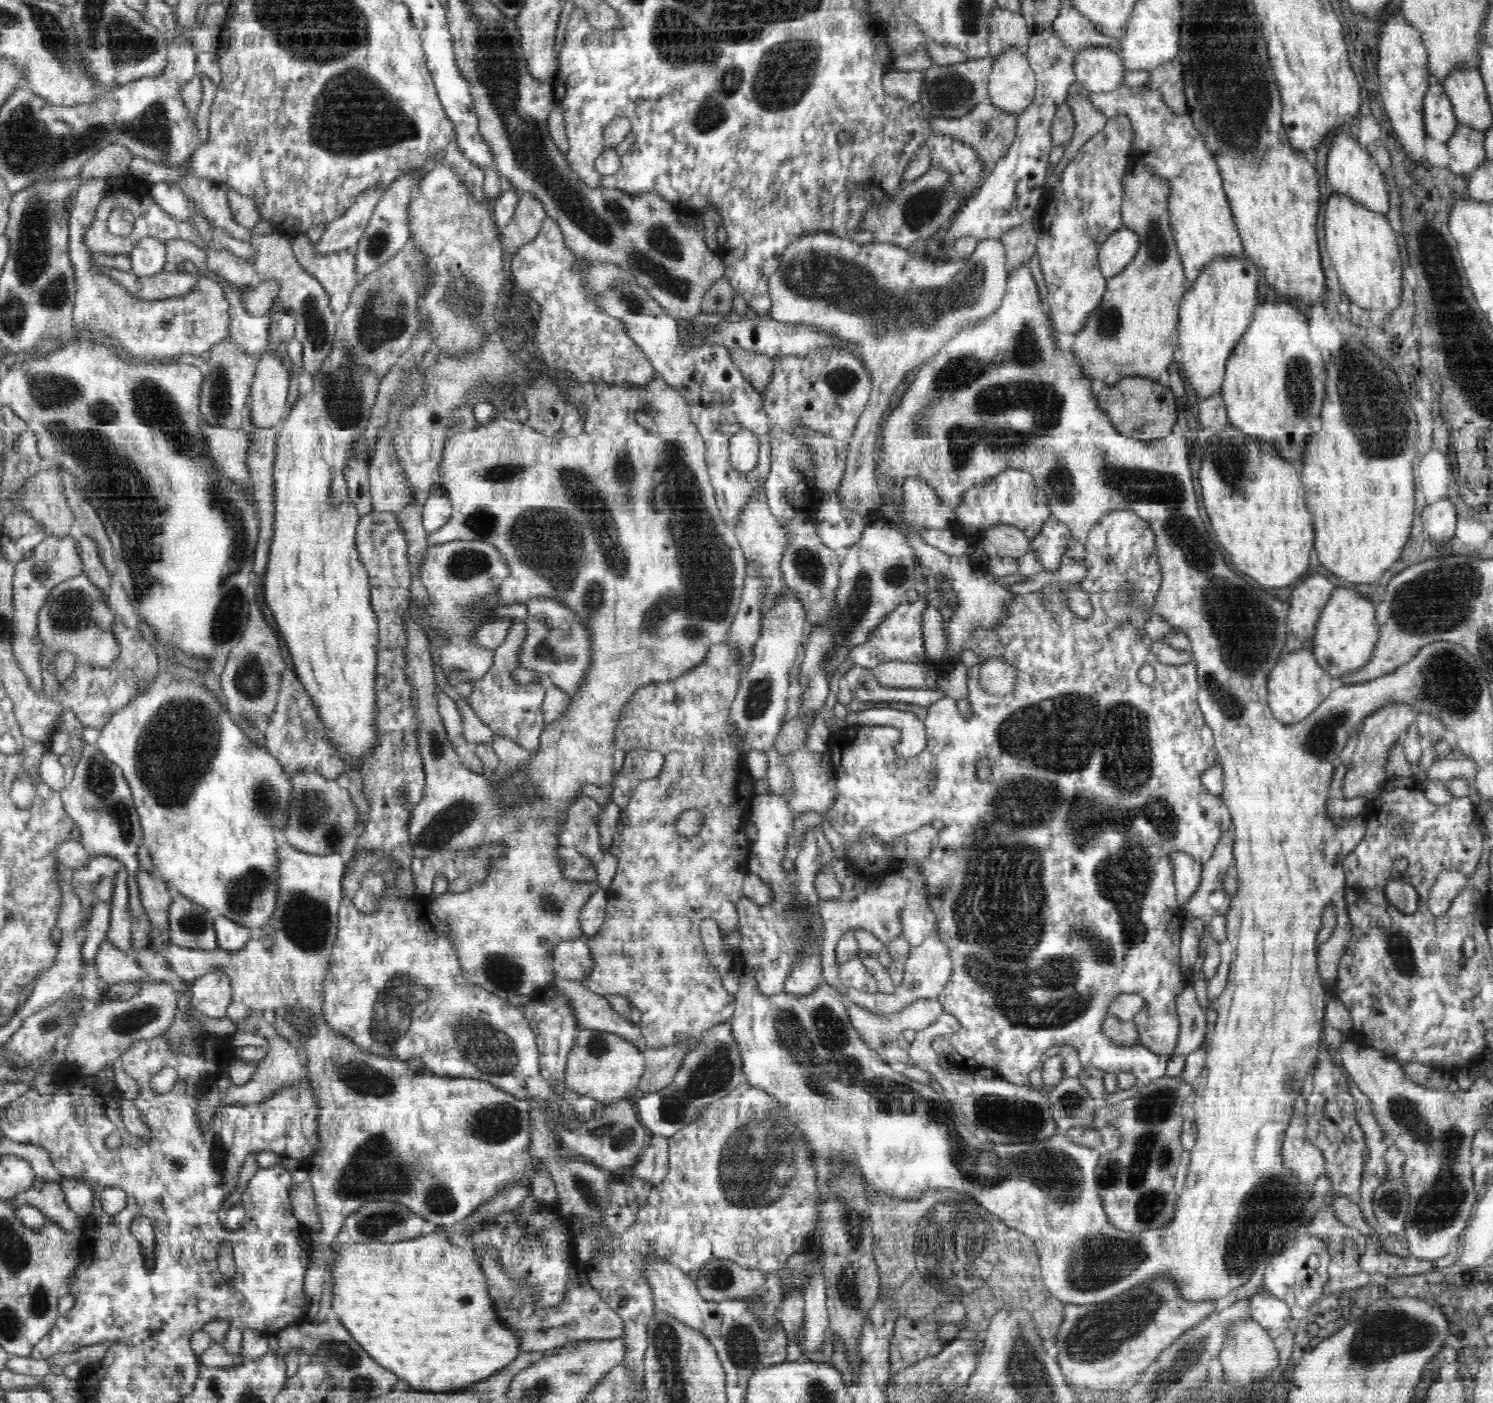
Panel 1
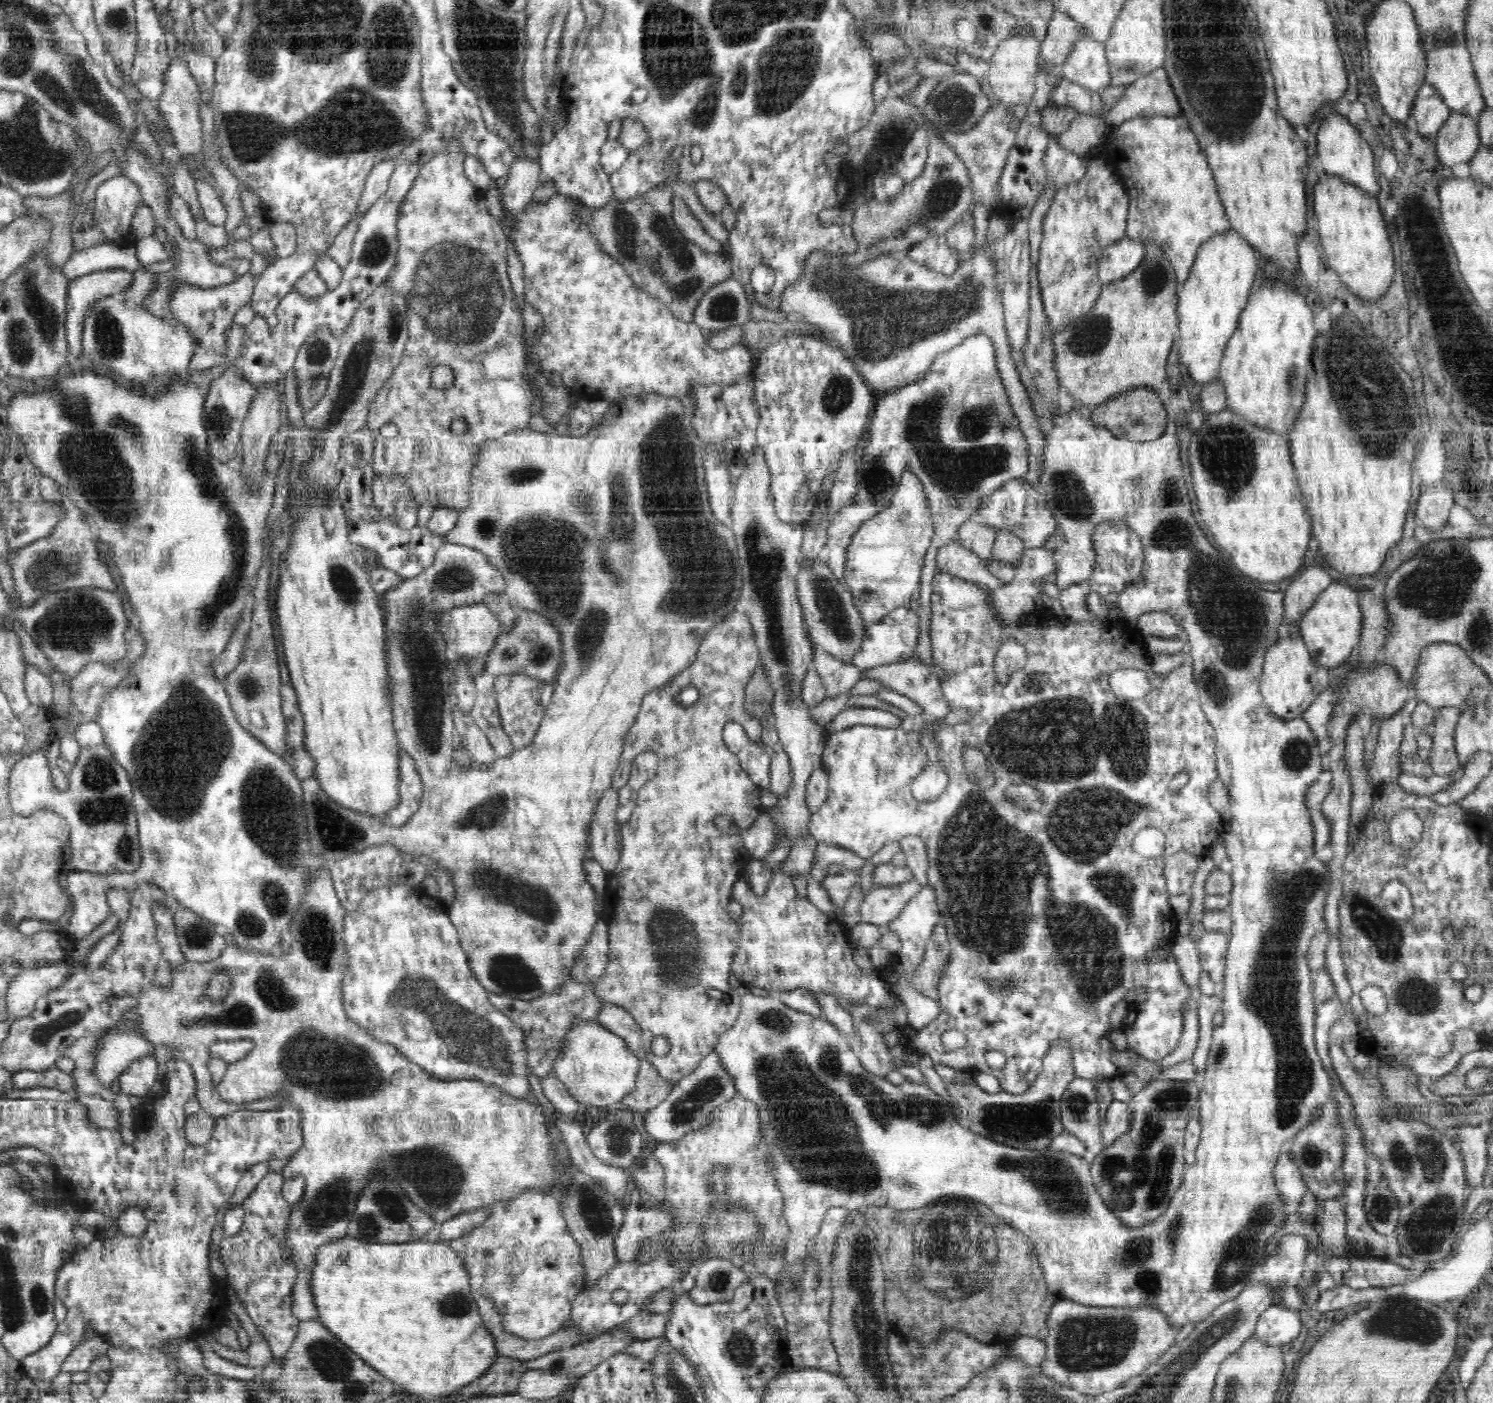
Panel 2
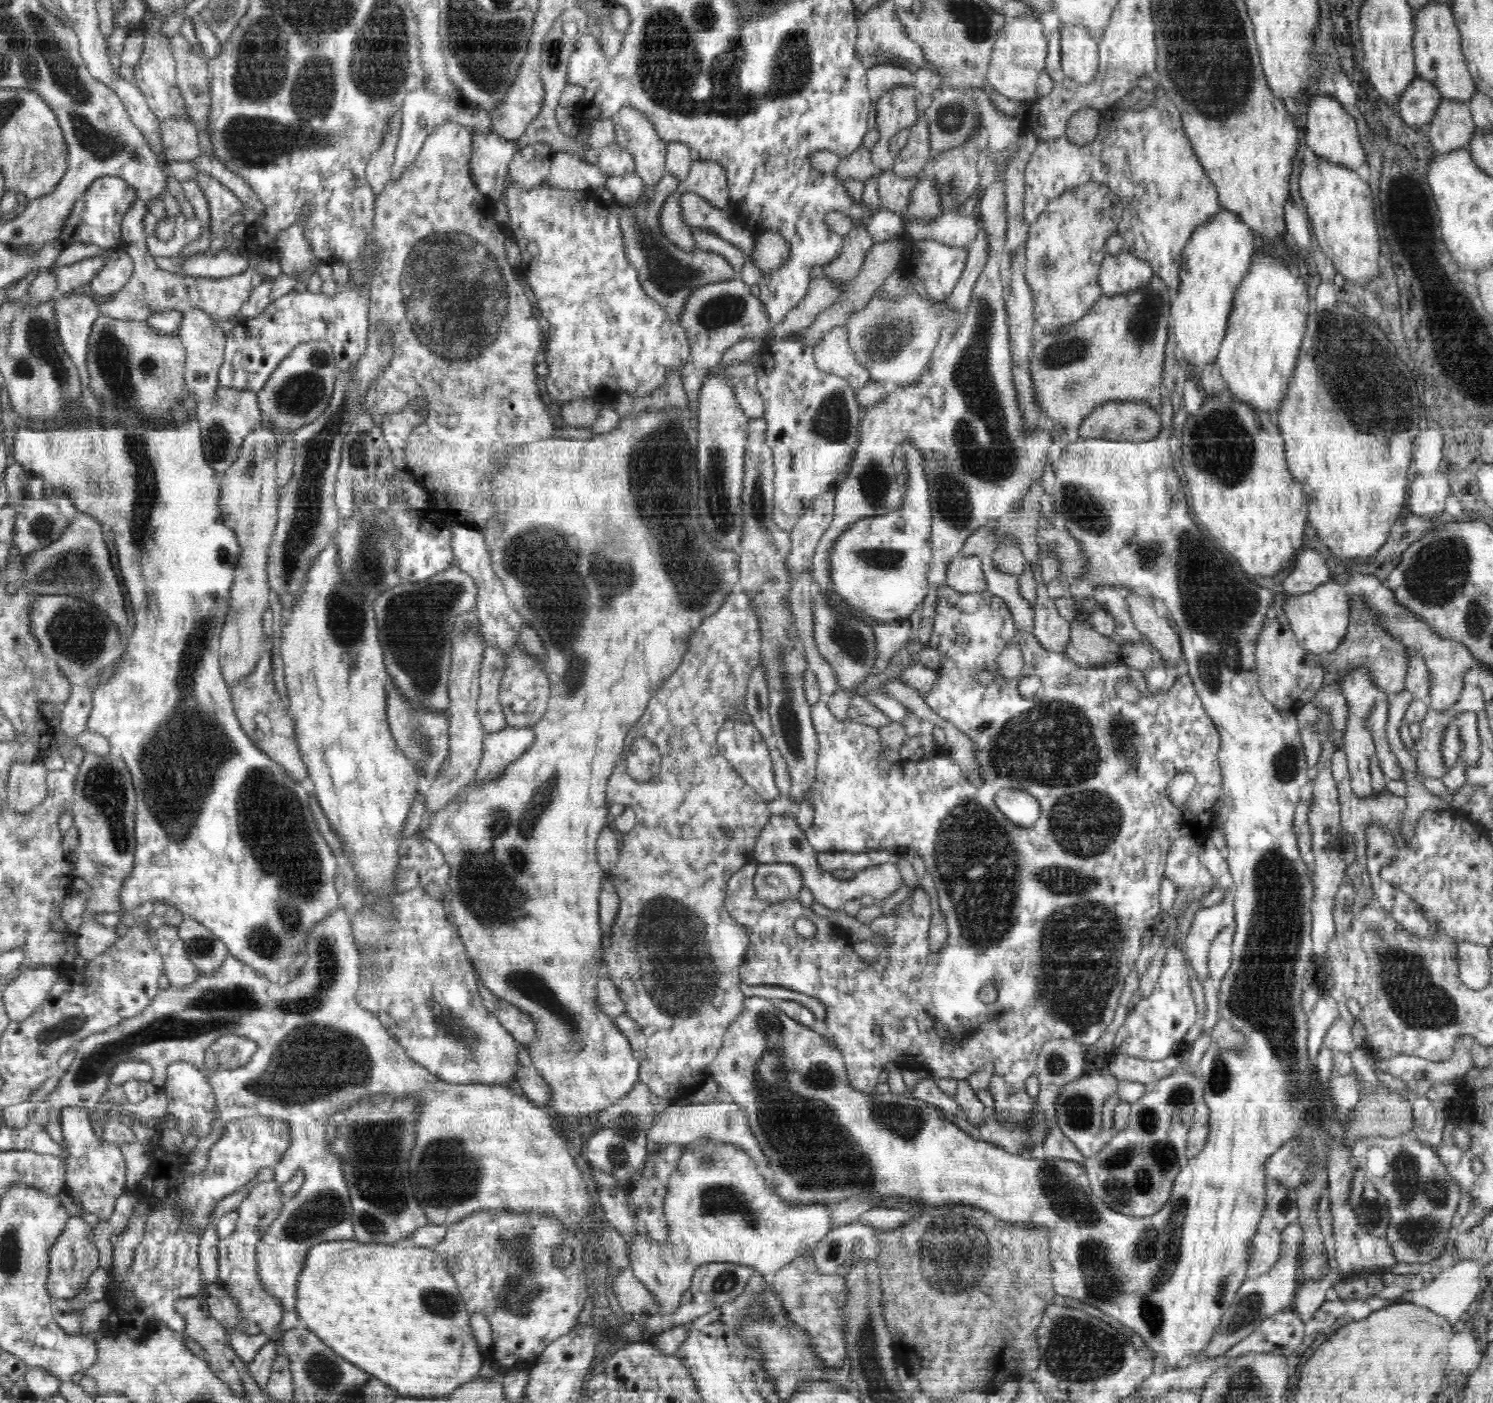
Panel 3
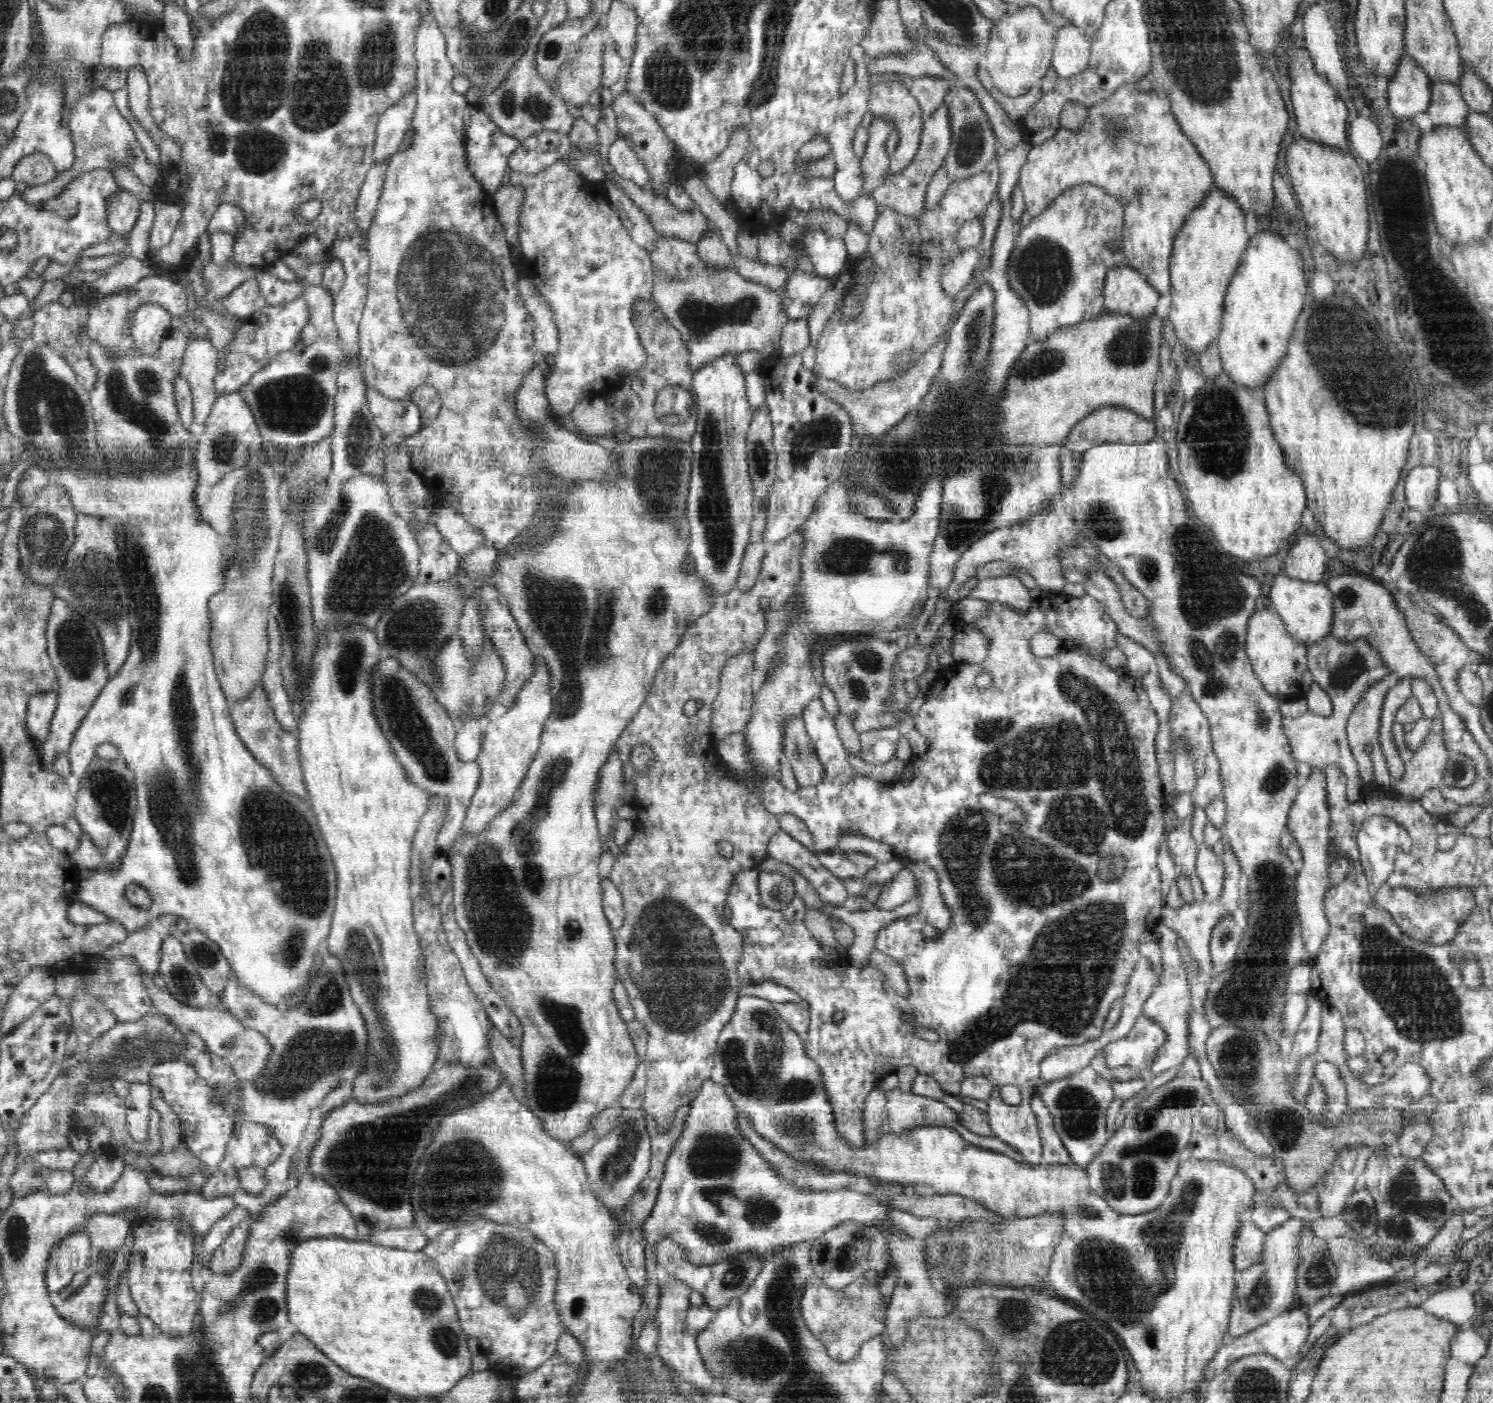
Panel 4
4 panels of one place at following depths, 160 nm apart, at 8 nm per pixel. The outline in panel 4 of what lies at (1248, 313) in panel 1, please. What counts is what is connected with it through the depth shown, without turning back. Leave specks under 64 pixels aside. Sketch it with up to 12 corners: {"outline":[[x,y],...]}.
{"outline":[[1214,186],[1175,236],[1169,277],[1180,349],[1219,337],[1251,239]]}

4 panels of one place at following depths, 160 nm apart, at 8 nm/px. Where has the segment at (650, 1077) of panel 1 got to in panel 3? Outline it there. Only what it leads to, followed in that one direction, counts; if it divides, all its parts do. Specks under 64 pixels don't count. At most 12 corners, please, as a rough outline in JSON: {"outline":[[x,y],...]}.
{"outline":[[638,1081],[626,1096],[597,1112],[610,1128],[632,1112],[646,1132],[671,1104]]}

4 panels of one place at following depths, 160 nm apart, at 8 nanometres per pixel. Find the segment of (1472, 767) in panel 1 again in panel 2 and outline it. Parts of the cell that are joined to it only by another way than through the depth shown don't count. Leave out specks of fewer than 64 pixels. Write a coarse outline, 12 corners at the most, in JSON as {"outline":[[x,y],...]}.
{"outline":[[1441,708],[1424,732],[1432,737],[1430,765],[1438,776],[1462,765],[1454,728],[1462,709]]}

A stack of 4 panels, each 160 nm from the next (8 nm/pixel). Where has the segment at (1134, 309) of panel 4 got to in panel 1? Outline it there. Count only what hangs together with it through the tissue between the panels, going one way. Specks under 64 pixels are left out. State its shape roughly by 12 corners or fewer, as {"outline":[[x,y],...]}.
{"outline":[[1125,227],[1099,250],[1101,273],[1120,274],[1134,260],[1139,236]]}

